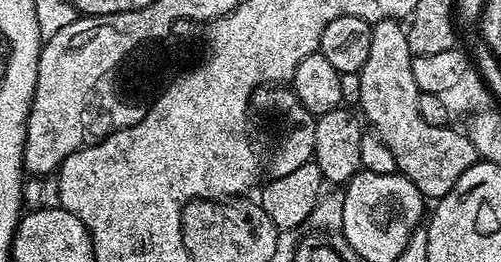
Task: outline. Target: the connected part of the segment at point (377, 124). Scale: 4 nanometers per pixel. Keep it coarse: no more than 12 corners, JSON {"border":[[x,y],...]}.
{"border":[[371,25],[362,120],[424,198],[480,160],[421,119],[406,28]]}

